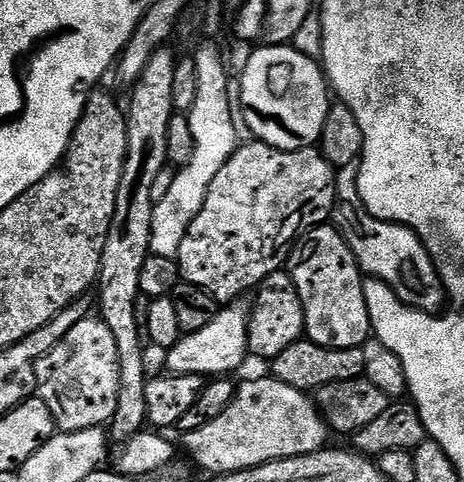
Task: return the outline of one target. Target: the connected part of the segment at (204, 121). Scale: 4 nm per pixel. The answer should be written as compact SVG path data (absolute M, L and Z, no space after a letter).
M203 41L199 52L193 55L197 67L197 101L193 101L187 120L193 133L193 157L189 157L189 165L178 168L175 180L166 192L165 197L155 204L153 213L153 229L151 230L151 249L161 257L175 259L181 249L181 241L185 241L189 225L201 213L205 205L205 197L209 193L209 185L213 185L213 177L221 173L221 165L229 161L229 157L240 146L241 140L233 129L233 121L229 118L229 81L232 76L227 72L223 59L219 56L219 43Z

